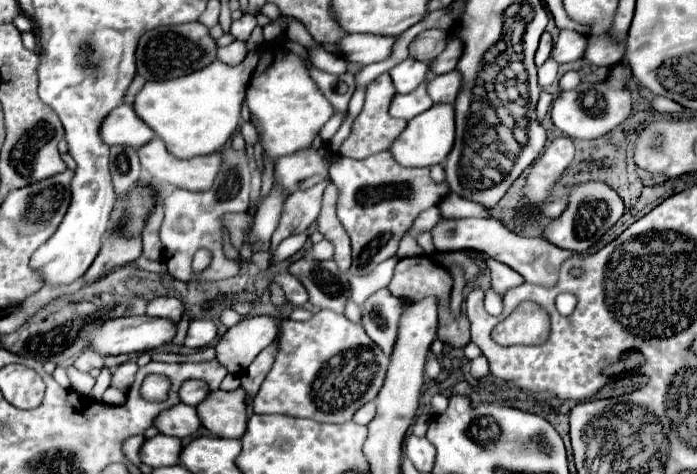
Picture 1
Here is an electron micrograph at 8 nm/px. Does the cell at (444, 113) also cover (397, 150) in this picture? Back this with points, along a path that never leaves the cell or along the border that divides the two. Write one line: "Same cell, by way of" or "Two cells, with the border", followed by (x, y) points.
Same cell, by way of (408, 152)

